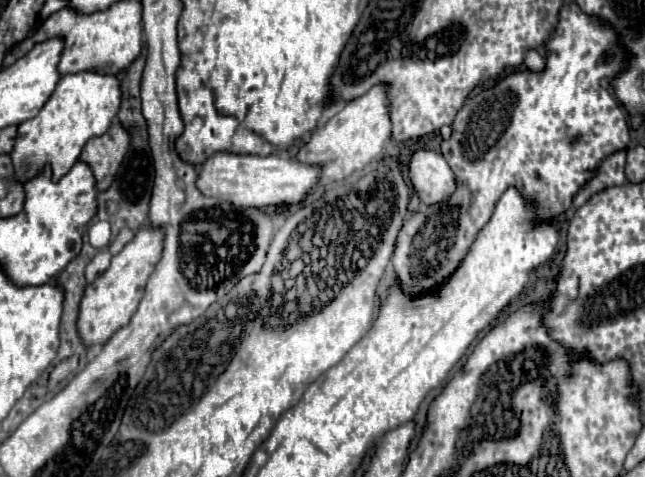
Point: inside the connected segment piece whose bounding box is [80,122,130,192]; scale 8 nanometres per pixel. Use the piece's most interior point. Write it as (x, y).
(103, 154)

